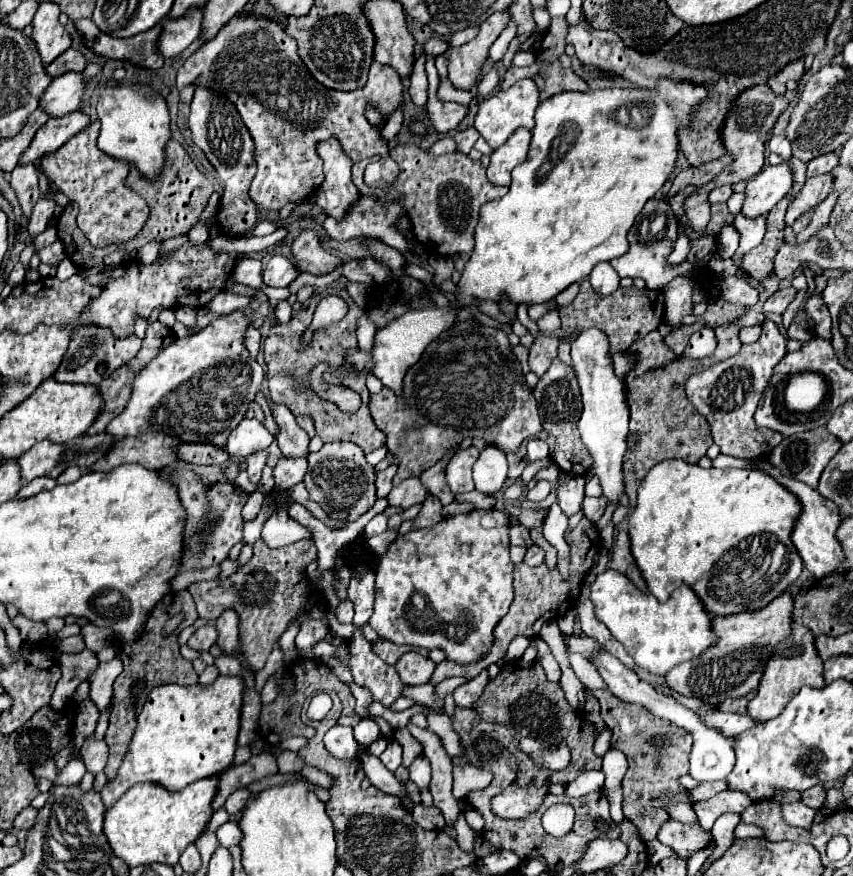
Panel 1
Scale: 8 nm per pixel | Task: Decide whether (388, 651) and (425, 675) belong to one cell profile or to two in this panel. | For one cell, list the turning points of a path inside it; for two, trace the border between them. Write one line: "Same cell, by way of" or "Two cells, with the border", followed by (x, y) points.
Two cells, with the border (395, 666), (396, 660), (398, 658), (401, 658), (403, 655), (405, 655), (405, 653), (415, 651)

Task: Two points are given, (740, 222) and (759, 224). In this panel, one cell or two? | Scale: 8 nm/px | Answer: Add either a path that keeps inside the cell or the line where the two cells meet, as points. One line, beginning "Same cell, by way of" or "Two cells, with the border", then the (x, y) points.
Same cell, by way of (752, 229)

